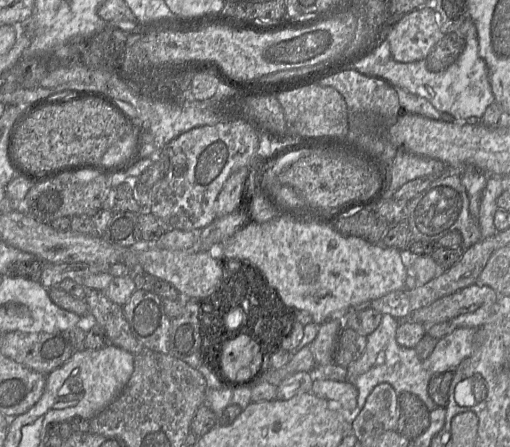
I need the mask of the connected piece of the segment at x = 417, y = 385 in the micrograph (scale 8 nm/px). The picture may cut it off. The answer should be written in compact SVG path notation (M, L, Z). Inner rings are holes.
M383 314L379 326L374 332L367 336L366 348L361 357L347 367L347 382L353 384L358 390L357 407L354 410L354 417L356 417L363 408L367 397L374 387L381 383L390 384L398 395L402 392L409 392L416 395L424 402L429 411L438 407L428 393L428 384L432 376L431 373L424 368L423 361L418 357L415 348L404 348L396 341L396 331L399 323L400 321L391 315Z

